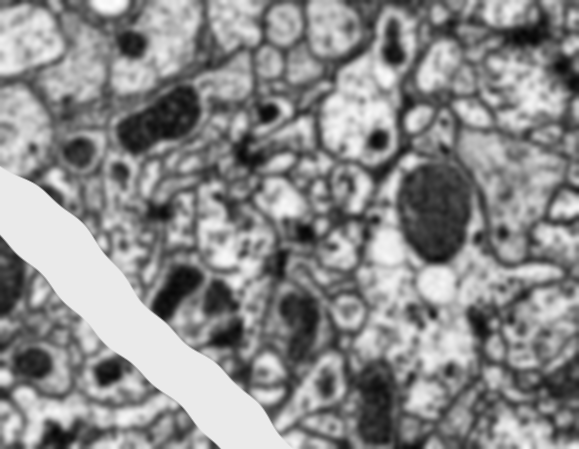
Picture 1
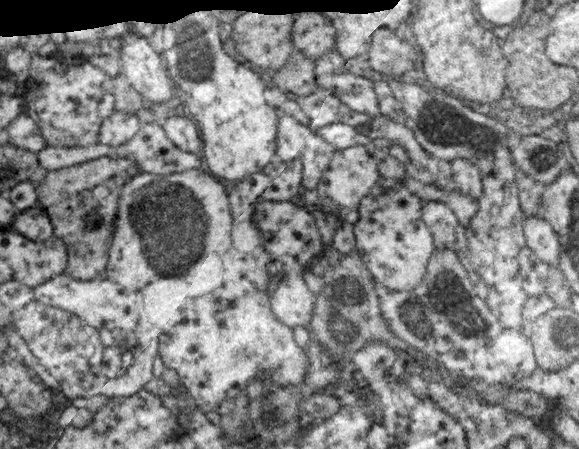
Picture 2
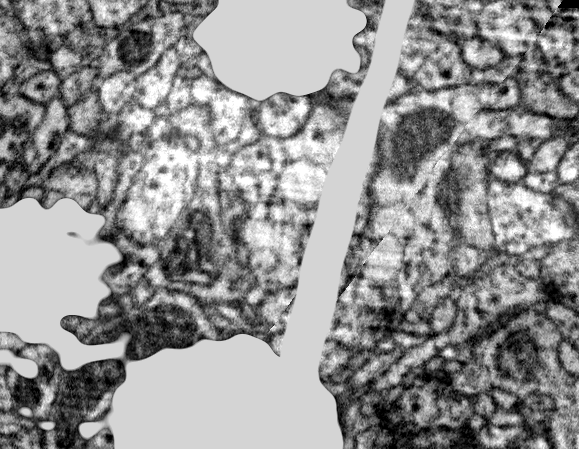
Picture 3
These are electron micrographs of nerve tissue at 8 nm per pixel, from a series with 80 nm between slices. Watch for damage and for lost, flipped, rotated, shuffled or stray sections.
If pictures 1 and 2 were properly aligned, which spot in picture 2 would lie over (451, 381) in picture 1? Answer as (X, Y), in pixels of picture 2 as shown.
(188, 369)

